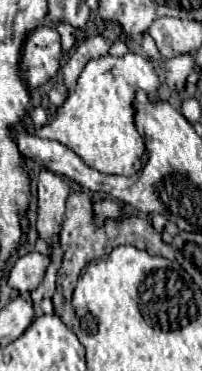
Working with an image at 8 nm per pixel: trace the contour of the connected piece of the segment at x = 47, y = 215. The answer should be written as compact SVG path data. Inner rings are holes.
M42 170L38 180L38 220L36 230L42 240L46 240L48 248L52 250L52 236L60 234L62 218L64 218L64 204L70 194L70 188L62 176L54 172Z

